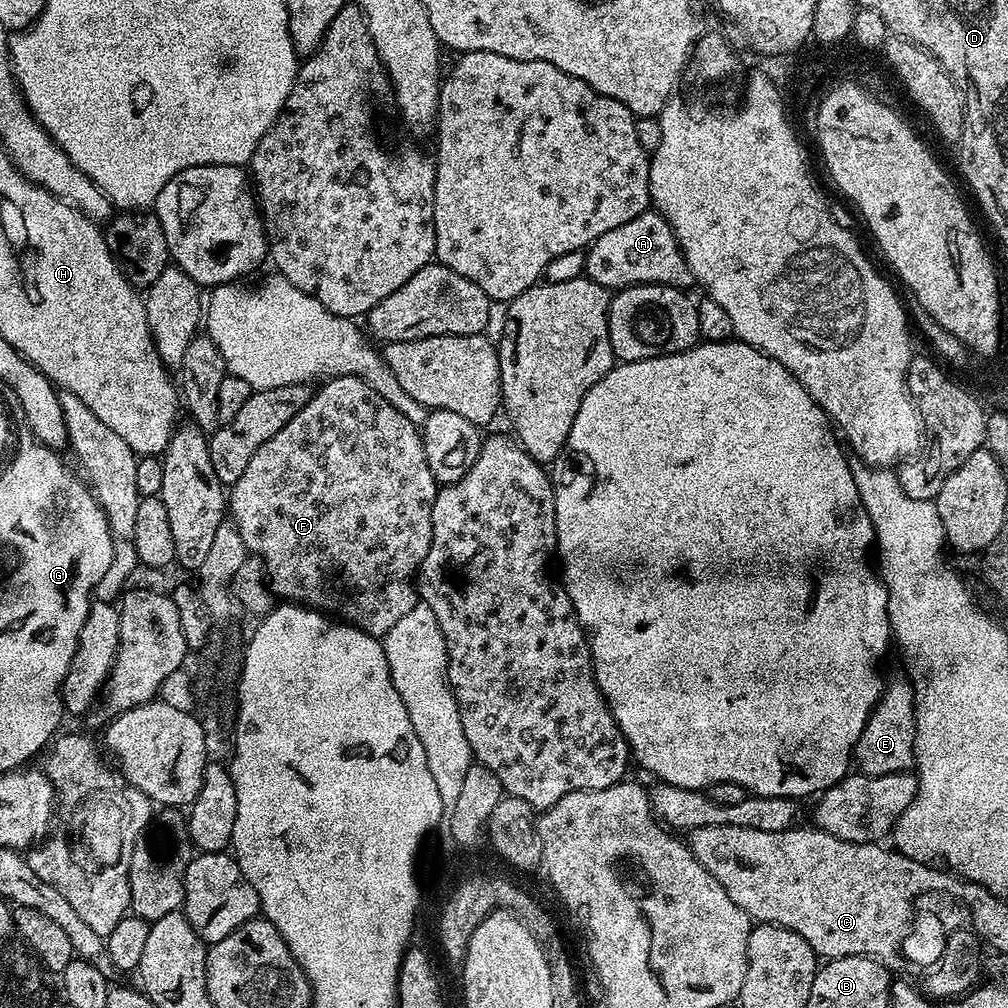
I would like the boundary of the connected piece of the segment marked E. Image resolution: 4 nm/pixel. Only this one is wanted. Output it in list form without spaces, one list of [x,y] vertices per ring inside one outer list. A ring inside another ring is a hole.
[[[901,678],[885,687],[876,704],[876,709],[870,714],[866,726],[862,730],[862,738],[858,738],[854,753],[854,764],[863,775],[885,776],[895,772],[906,772],[913,767],[916,758],[916,693],[907,679]]]

